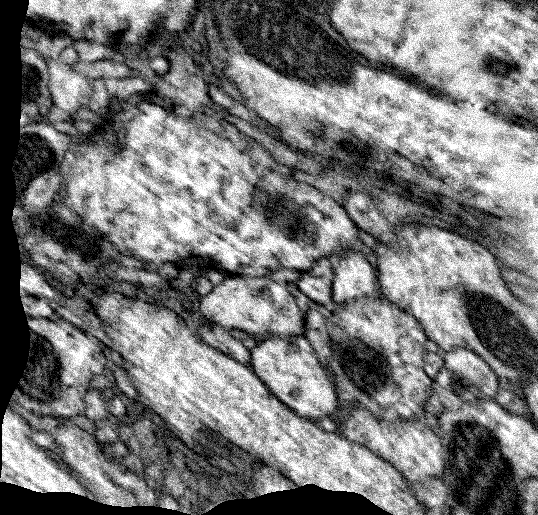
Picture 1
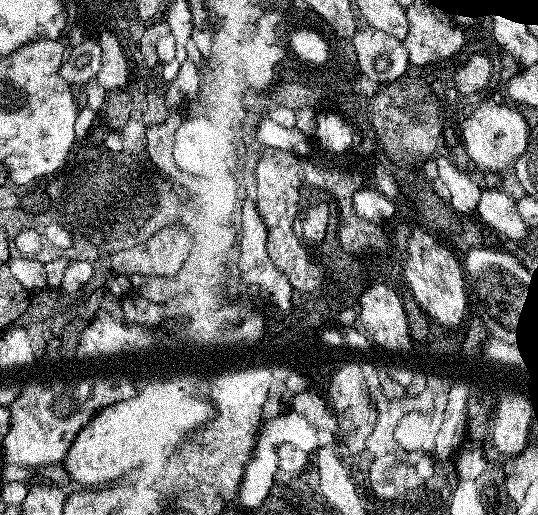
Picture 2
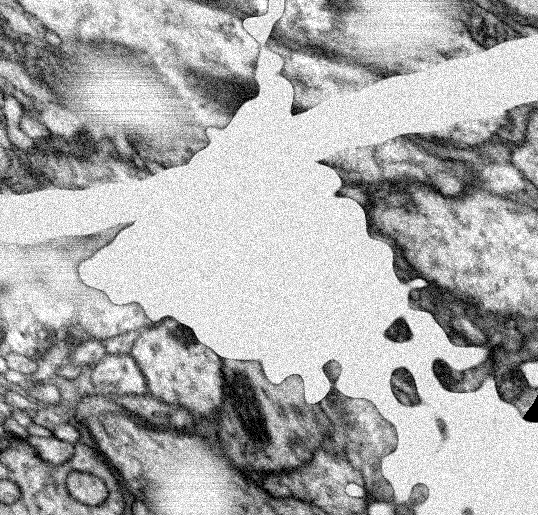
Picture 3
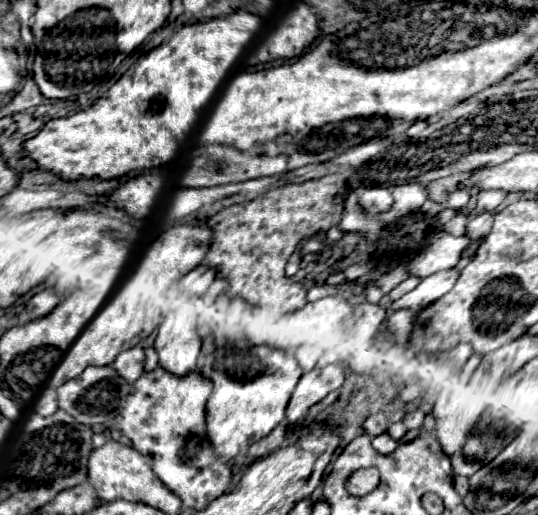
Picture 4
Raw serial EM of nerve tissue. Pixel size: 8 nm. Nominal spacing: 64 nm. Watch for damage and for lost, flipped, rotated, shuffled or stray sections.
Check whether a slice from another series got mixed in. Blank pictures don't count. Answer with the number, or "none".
2

